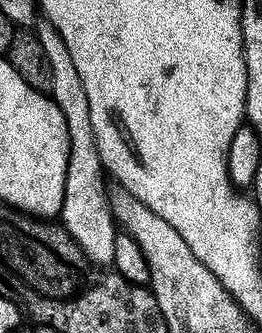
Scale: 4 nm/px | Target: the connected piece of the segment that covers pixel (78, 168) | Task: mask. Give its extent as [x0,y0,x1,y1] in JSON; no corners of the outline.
[37,25,117,265]

